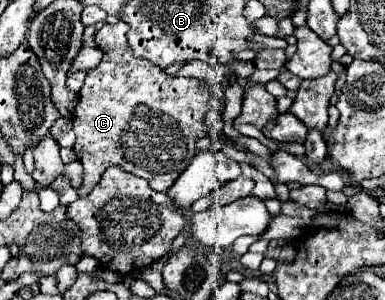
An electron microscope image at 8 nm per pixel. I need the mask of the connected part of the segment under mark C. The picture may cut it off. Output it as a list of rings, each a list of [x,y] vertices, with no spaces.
[[[123,21],[99,29],[95,41],[109,51],[101,65],[89,71],[73,111],[73,131],[77,135],[73,149],[83,165],[79,197],[85,197],[111,165],[127,165],[121,169],[165,193],[191,163],[197,139],[207,135],[205,115],[213,107],[211,91],[205,91],[193,77],[171,77],[153,63],[133,57],[125,33],[127,25]]]

